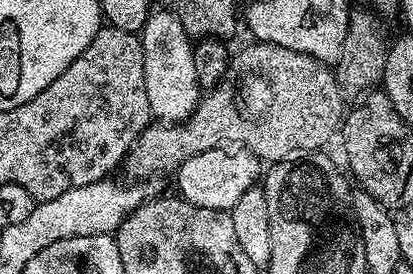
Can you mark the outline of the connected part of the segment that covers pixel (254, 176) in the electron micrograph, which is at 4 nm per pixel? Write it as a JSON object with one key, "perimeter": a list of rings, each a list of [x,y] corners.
{"perimeter":[[[223,147],[212,151],[200,151],[200,155],[192,155],[176,171],[179,189],[177,192],[183,201],[192,203],[196,207],[212,207],[228,211],[239,201],[240,195],[244,195],[244,191],[259,184],[263,169],[263,162],[259,161],[251,149],[245,147]]]}

